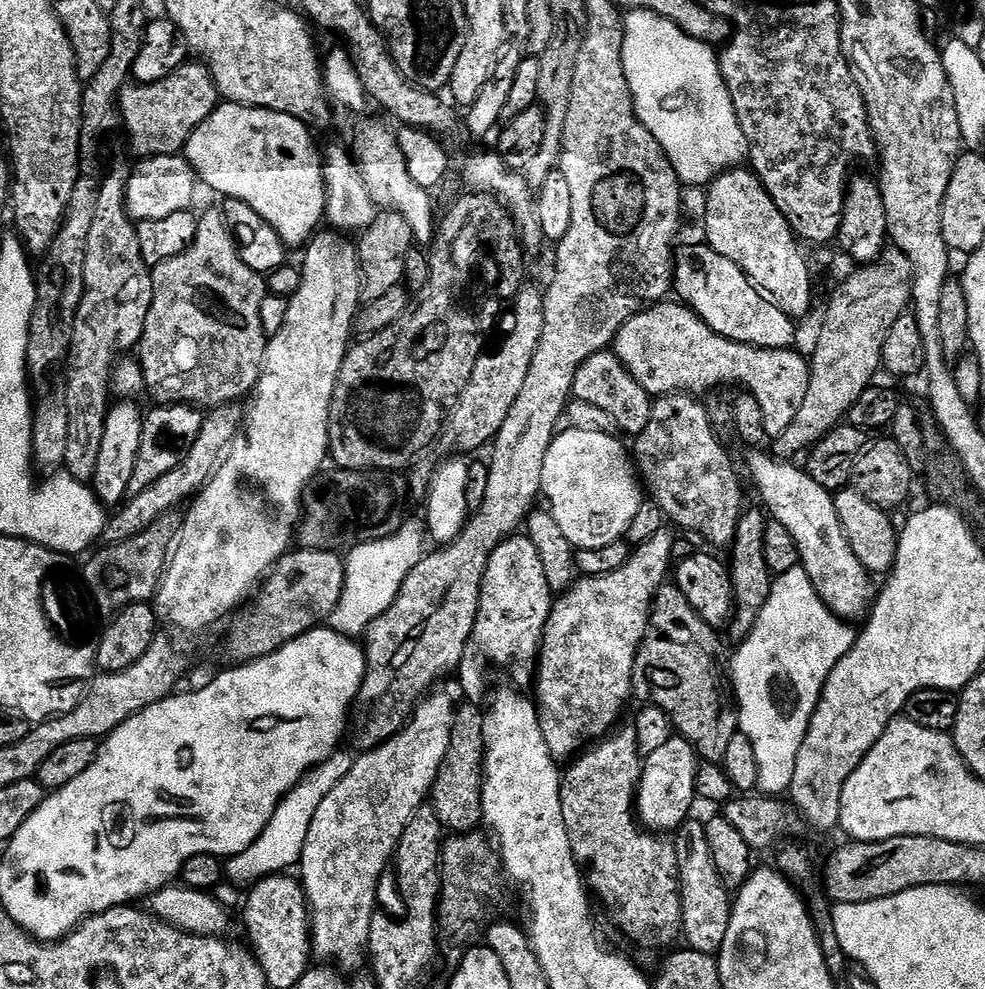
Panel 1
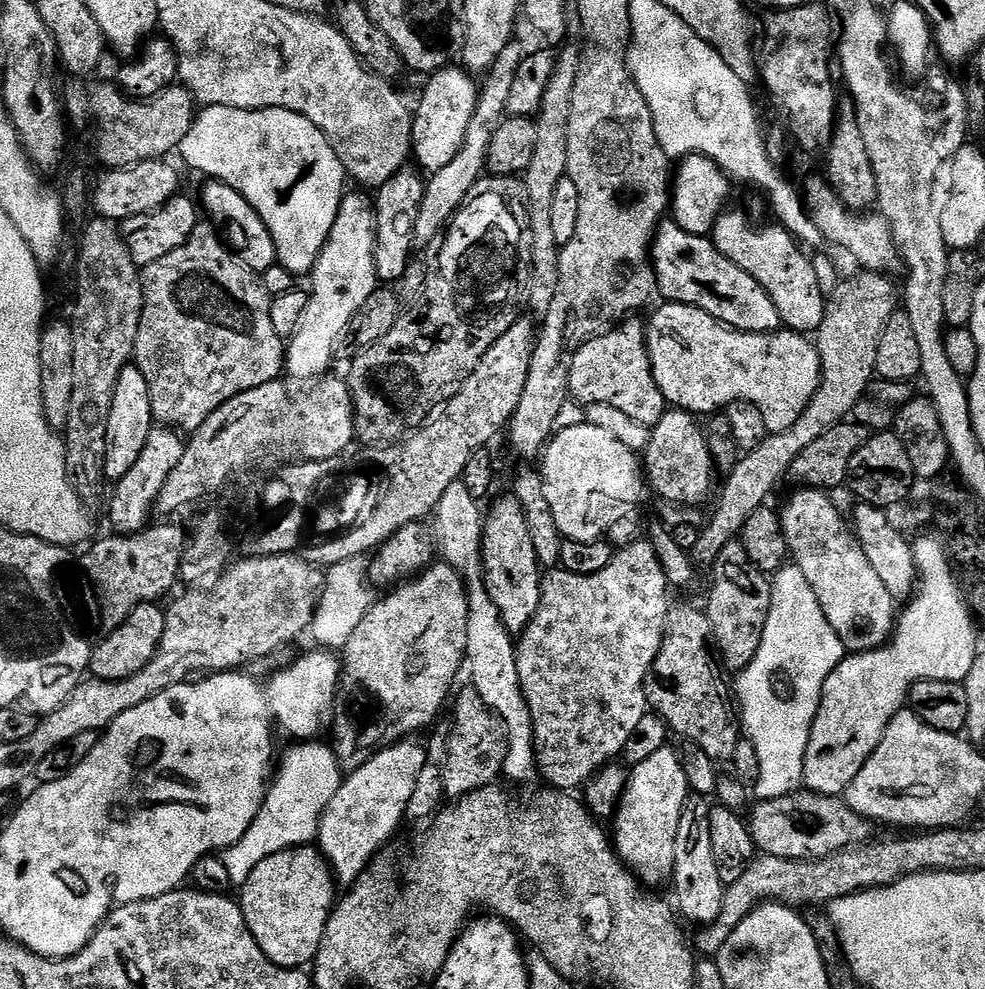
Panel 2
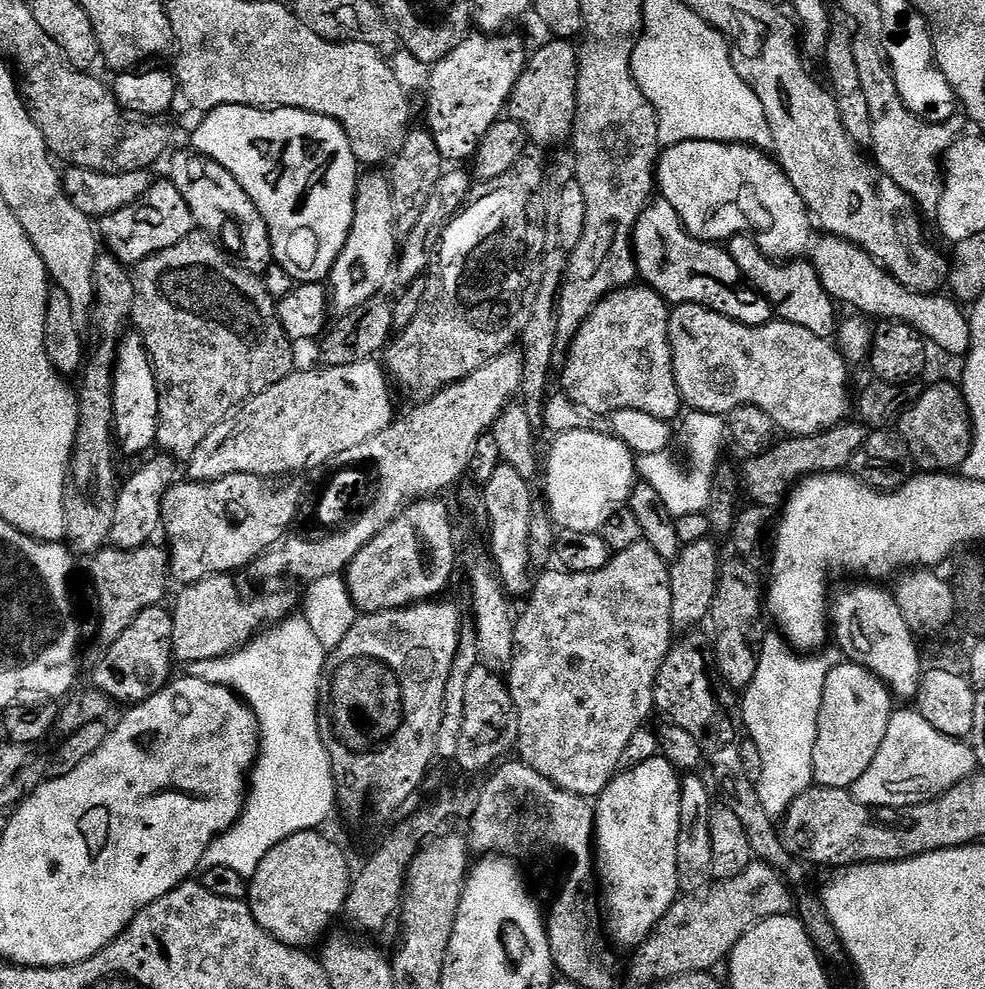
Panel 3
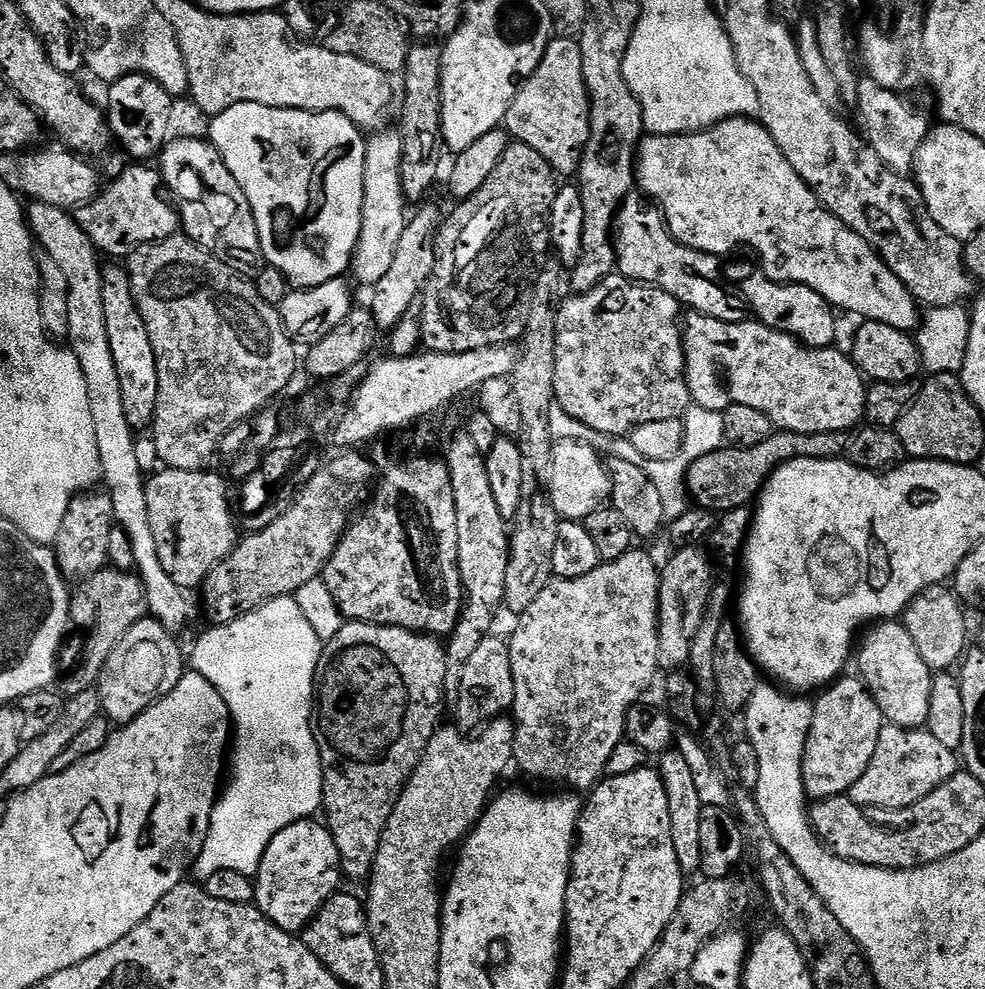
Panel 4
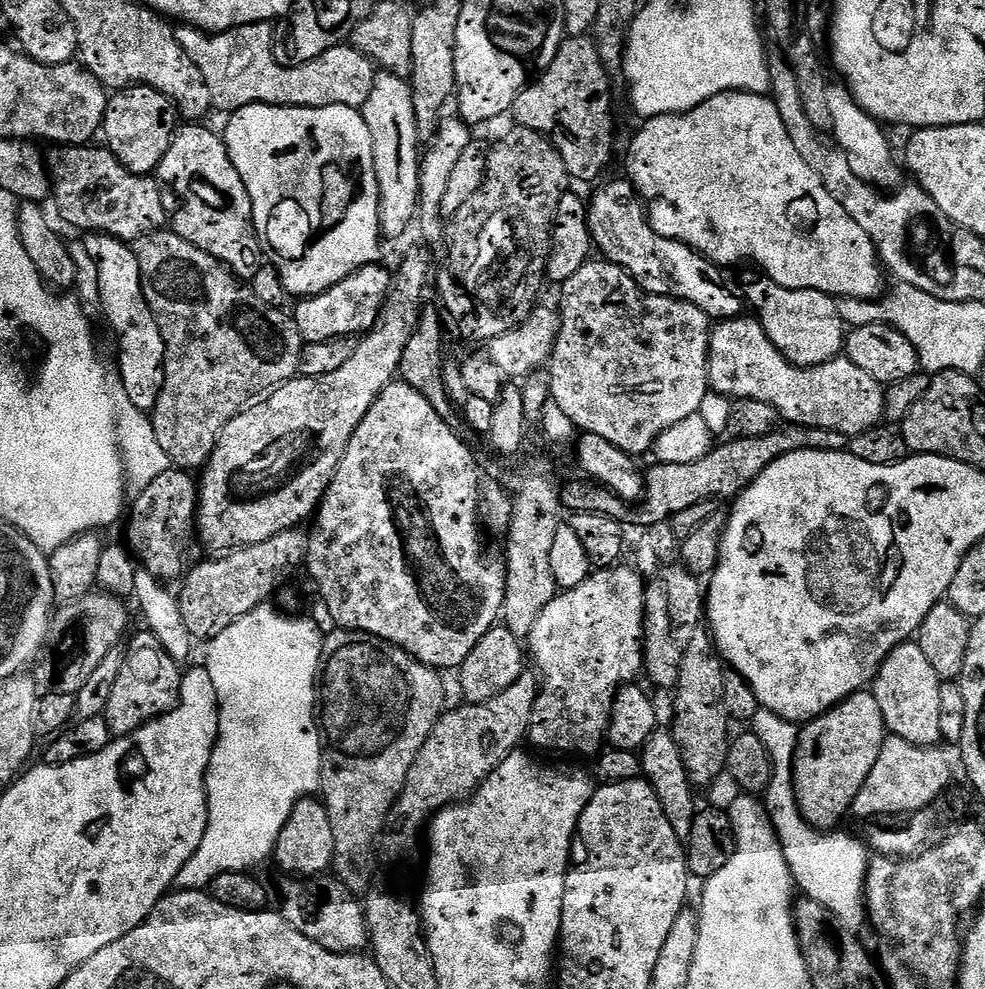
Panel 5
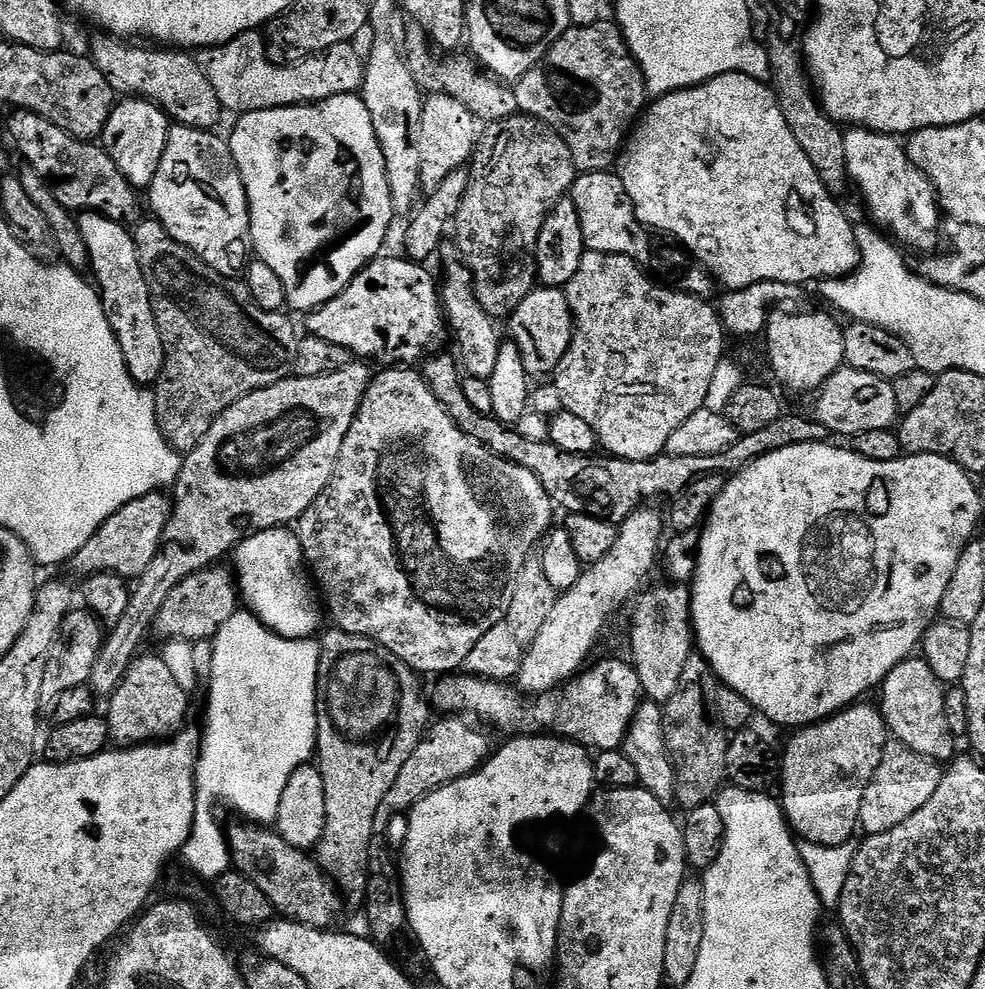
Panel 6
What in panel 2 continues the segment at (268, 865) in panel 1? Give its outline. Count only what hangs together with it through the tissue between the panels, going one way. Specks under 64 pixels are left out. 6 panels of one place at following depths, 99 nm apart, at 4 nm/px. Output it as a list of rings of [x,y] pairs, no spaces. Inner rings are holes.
[[[296,742],[291,745],[293,748],[285,754],[284,761],[281,764],[279,761],[278,771],[267,789],[258,818],[237,844],[219,853],[233,886],[243,885],[251,871],[269,856],[288,848],[311,845],[315,841],[316,832],[320,829],[320,816],[330,798],[338,794],[342,779],[342,765],[335,752],[327,743],[316,743],[320,742]]]

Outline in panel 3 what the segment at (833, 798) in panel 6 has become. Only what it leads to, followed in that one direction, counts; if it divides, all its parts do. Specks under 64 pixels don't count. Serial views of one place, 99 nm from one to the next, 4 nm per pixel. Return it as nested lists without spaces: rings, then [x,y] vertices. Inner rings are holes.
[[[841,662],[832,668],[826,678],[822,693],[821,712],[818,714],[818,726],[812,751],[812,778],[822,788],[851,789],[862,774],[874,762],[874,754],[878,754],[878,746],[882,746],[882,738],[886,738],[886,726],[894,711],[894,697],[888,688],[870,670],[851,662]]]

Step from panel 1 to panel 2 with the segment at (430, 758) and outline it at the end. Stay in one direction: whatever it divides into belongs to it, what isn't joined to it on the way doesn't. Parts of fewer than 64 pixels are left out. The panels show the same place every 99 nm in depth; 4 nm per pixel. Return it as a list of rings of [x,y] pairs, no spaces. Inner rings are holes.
[[[409,738],[399,744],[389,744],[362,766],[351,769],[341,779],[338,794],[330,798],[320,816],[315,843],[341,885],[352,885],[368,869],[372,859],[381,855],[380,847],[399,830],[400,823],[405,823],[410,794],[414,794],[418,774],[422,774],[428,763],[425,745],[416,742]]]

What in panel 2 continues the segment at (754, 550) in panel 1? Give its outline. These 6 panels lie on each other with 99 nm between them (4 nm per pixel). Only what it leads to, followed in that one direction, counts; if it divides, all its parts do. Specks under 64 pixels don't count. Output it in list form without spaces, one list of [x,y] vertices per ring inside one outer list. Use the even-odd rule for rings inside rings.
[[[739,539],[722,546],[722,554],[718,554],[718,558],[712,563],[710,575],[712,589],[708,592],[706,615],[712,623],[714,648],[718,653],[719,663],[725,669],[728,667],[732,674],[739,674],[750,666],[761,645],[763,627],[770,612],[772,585],[769,577],[754,562],[750,562],[750,556],[746,554]]]

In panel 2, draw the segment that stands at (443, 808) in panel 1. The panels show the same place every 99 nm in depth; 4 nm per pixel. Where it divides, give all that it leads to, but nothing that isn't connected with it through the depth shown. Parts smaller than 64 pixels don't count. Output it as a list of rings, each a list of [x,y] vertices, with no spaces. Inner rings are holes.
[[[465,686],[464,689],[457,691],[454,696],[454,704],[456,700],[456,713],[450,717],[452,726],[452,735],[448,737],[448,753],[442,765],[440,777],[444,783],[444,795],[448,798],[459,798],[468,796],[474,790],[479,788],[487,788],[493,783],[492,780],[497,775],[501,775],[504,766],[504,750],[505,741],[496,733],[498,729],[498,721],[492,715],[492,711],[486,706],[486,702],[482,702],[482,698],[478,694],[478,690],[471,686]]]

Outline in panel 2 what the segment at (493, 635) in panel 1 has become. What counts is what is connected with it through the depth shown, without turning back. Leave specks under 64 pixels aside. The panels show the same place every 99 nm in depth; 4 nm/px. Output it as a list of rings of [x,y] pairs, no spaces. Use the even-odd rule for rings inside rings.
[[[515,494],[507,495],[493,499],[492,509],[487,509],[484,516],[484,585],[498,608],[504,629],[519,634],[538,610],[542,569],[534,554],[534,542],[530,542],[522,506]]]

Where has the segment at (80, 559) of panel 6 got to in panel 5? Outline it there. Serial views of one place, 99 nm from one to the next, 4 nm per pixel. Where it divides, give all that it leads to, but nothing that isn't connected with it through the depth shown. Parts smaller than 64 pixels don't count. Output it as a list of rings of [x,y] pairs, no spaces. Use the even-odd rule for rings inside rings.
[[[169,466],[145,488],[139,489],[140,497],[130,504],[127,543],[135,559],[161,578],[179,577],[186,568],[184,555],[188,552],[188,539],[194,536],[198,511],[198,484],[192,481],[192,476],[191,471]]]

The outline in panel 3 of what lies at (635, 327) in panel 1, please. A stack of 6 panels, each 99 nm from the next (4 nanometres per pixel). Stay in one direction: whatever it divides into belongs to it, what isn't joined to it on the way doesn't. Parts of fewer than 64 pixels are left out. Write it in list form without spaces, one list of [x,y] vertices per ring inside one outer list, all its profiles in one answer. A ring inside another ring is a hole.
[[[677,304],[668,313],[668,342],[672,351],[672,370],[674,382],[680,391],[680,399],[689,409],[698,412],[713,412],[724,416],[730,410],[734,410],[743,404],[758,406],[772,420],[777,429],[780,428],[788,436],[812,436],[816,432],[822,432],[832,428],[835,424],[847,421],[850,416],[850,396],[848,400],[848,370],[846,361],[837,345],[831,339],[810,334],[810,330],[802,330],[802,326],[794,326],[785,320],[771,319],[762,326],[746,326],[736,324],[730,318],[722,314],[712,312],[708,308],[700,308],[696,304]]]

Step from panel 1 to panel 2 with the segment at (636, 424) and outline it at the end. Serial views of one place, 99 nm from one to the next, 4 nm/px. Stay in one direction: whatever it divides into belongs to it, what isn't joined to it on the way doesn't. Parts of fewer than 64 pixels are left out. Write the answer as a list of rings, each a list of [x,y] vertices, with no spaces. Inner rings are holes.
[[[640,318],[625,319],[576,351],[570,362],[568,391],[573,401],[581,400],[581,405],[606,402],[606,406],[622,410],[622,414],[651,430],[663,418],[666,405],[662,390],[654,382],[645,321],[636,319]]]

